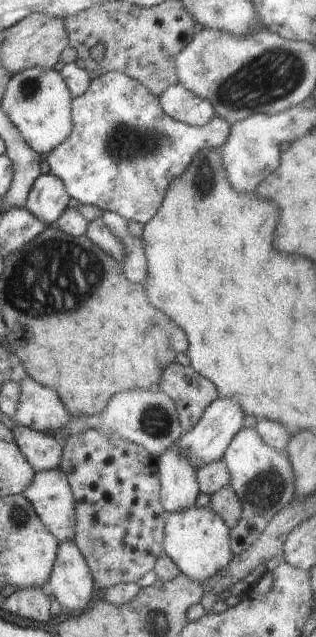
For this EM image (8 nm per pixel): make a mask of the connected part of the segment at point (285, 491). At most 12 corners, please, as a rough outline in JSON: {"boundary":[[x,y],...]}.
{"boundary":[[256,428],[222,459],[241,506],[269,521],[294,499],[288,456]]}

